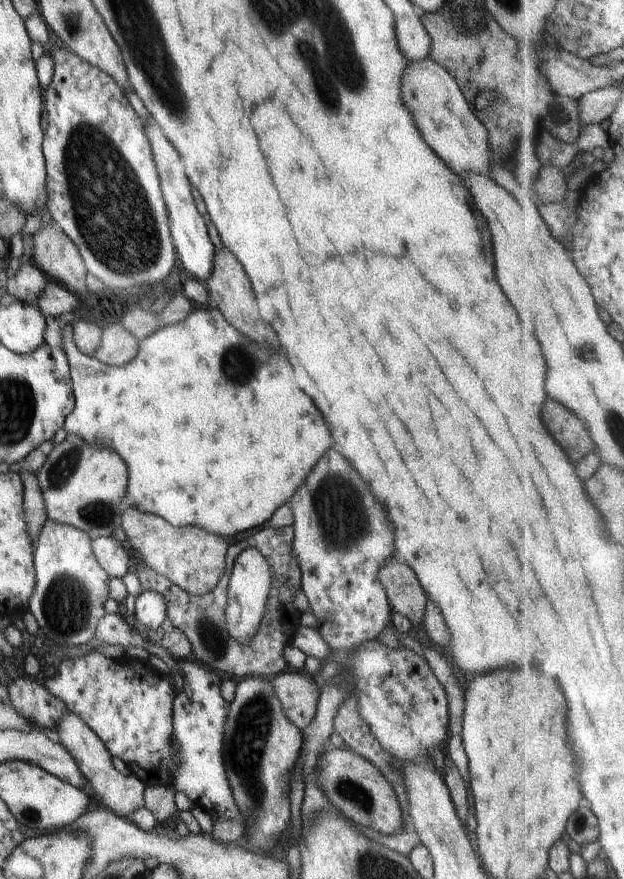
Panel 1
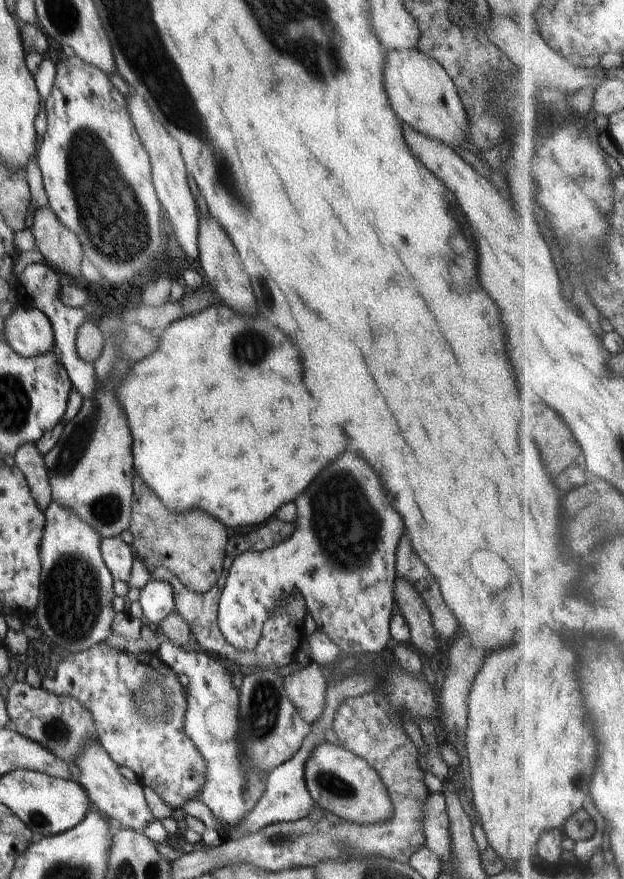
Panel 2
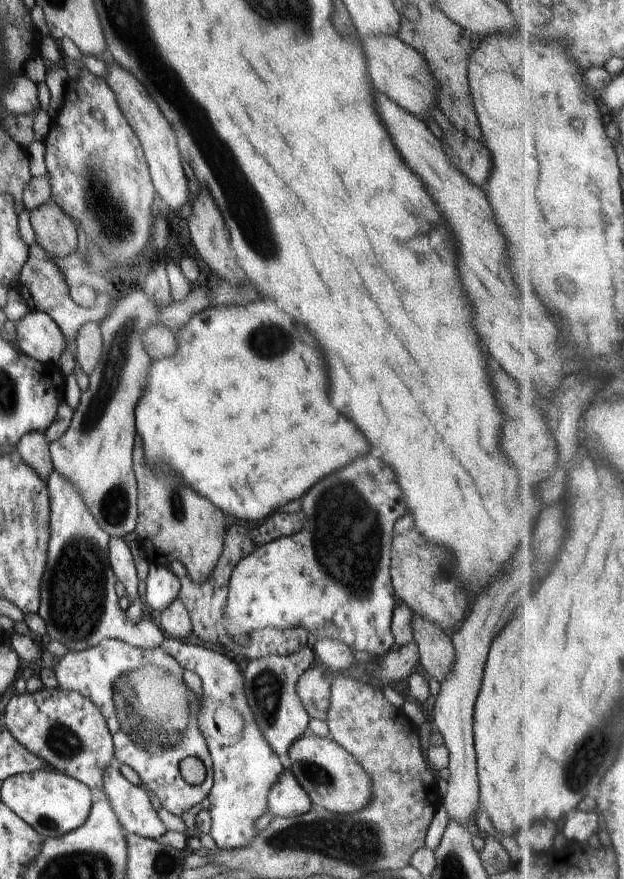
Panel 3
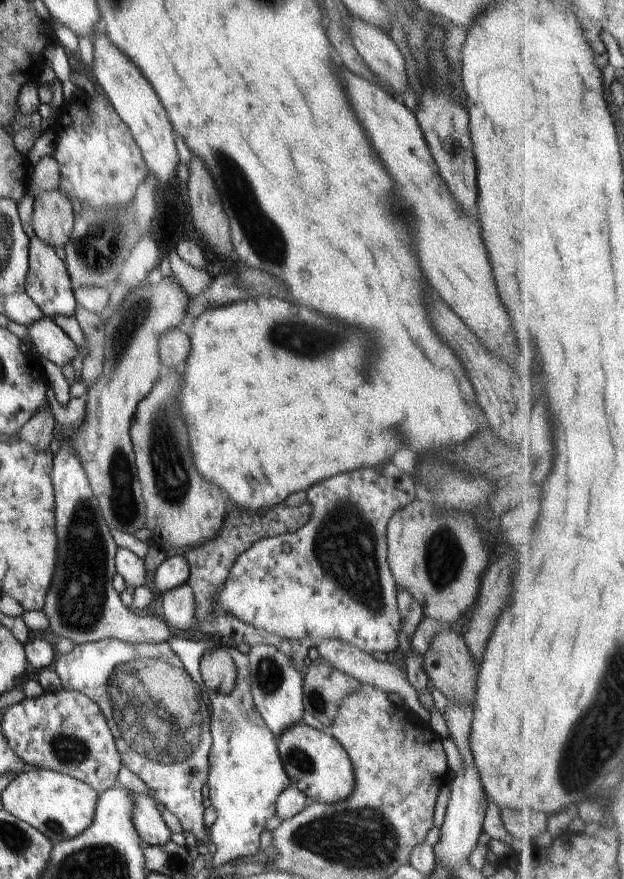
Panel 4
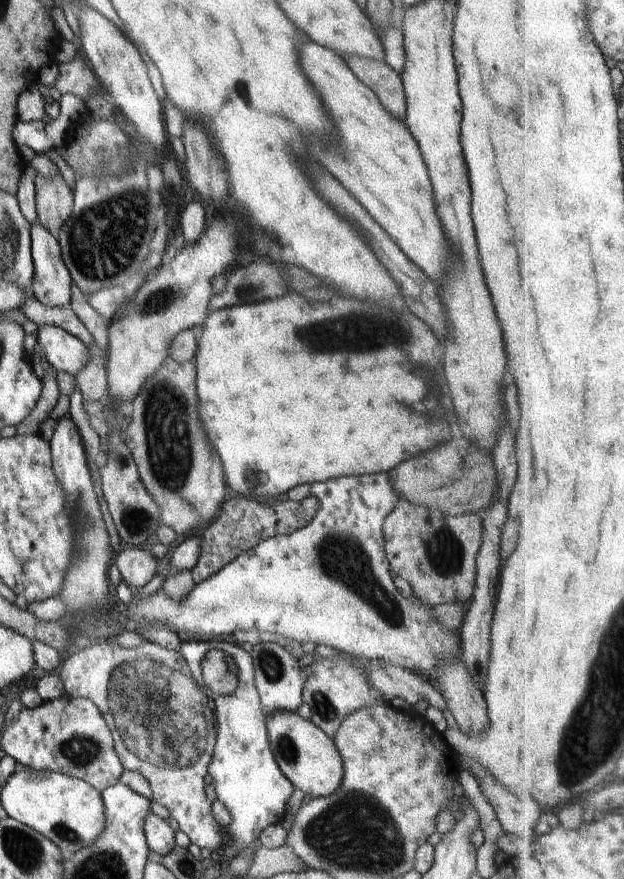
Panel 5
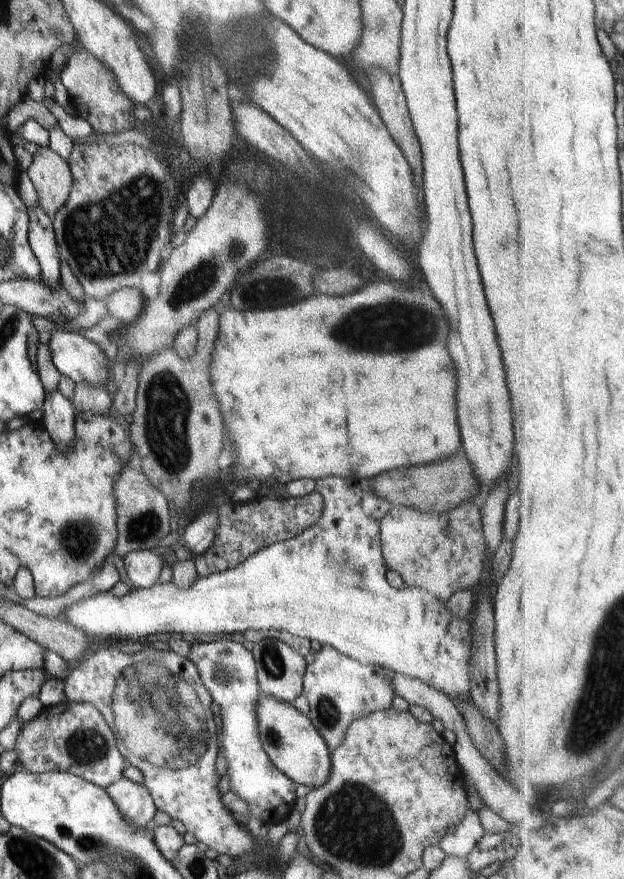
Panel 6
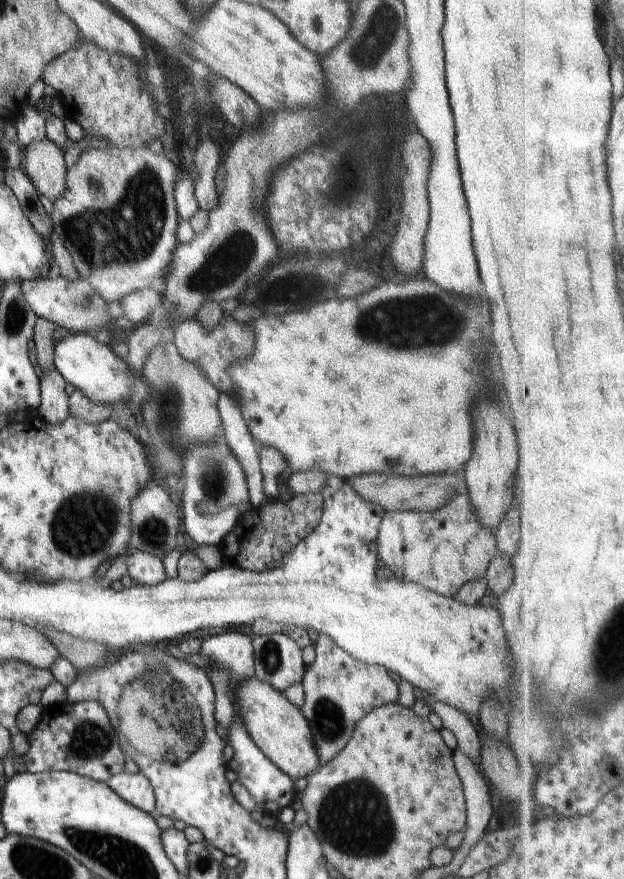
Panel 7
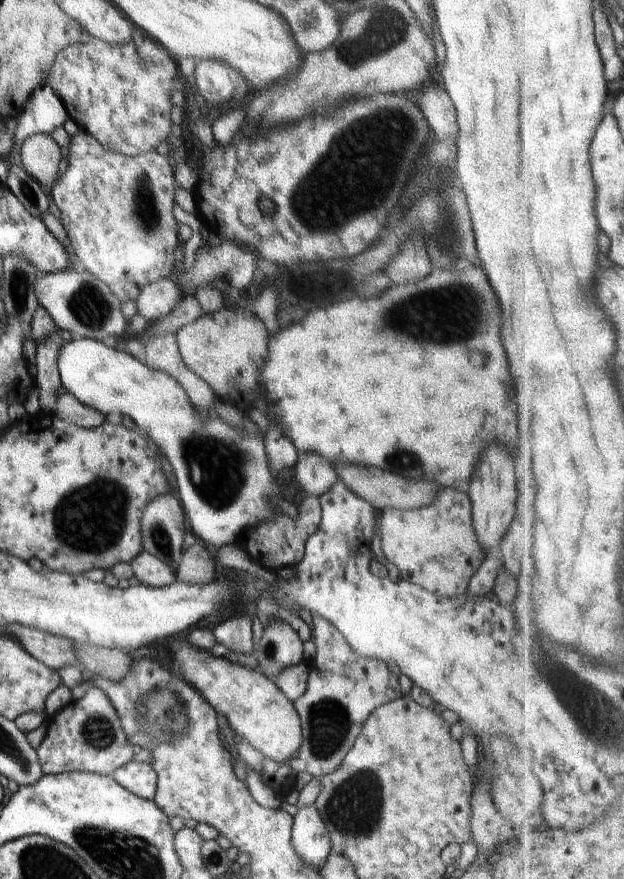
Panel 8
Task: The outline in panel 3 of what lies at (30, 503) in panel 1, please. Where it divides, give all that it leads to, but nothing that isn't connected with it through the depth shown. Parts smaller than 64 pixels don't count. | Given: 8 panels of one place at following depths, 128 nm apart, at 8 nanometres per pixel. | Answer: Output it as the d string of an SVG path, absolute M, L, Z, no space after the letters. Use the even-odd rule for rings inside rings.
M26 432L17 442L14 451L18 451L19 455L47 482L53 470L53 462L45 432Z

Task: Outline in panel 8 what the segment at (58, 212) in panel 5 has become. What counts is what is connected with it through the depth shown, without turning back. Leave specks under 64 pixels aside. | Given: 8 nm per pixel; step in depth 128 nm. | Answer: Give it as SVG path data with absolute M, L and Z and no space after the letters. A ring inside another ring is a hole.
M49 134L26 137L20 146L24 170L48 190L59 179L58 164L64 152Z

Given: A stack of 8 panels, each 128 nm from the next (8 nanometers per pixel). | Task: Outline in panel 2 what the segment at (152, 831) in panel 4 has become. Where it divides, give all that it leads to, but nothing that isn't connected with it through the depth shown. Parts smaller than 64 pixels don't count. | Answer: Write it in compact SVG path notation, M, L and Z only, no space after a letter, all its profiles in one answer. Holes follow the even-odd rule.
M95 740L81 752L75 761L73 769L76 772L75 779L85 788L92 806L106 818L118 820L122 826L130 830L142 833L144 828L155 820L150 808L148 808L143 788L140 784L132 784L120 774L119 766L112 760L112 757L104 750L100 742Z

